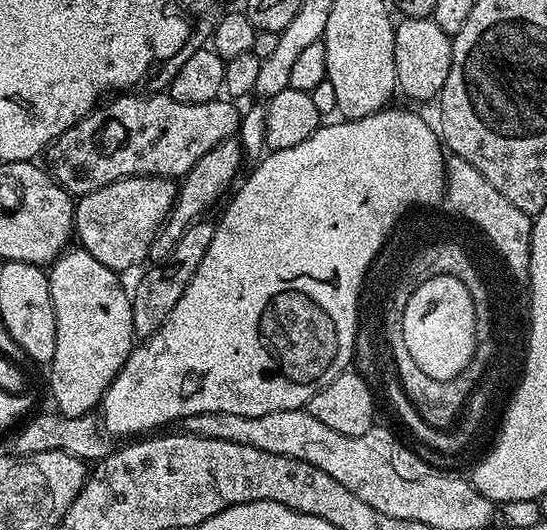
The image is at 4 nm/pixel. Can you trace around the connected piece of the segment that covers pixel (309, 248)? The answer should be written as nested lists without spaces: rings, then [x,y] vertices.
[[[384,107],[378,113],[356,121],[343,119],[338,122],[340,125],[320,124],[319,130],[309,135],[305,143],[297,143],[297,147],[285,147],[268,152],[256,164],[260,165],[247,178],[246,176],[242,178],[243,186],[241,181],[238,188],[230,194],[226,202],[227,210],[224,211],[223,218],[218,218],[213,243],[209,243],[209,251],[205,251],[197,271],[193,271],[193,279],[189,279],[185,295],[177,299],[177,307],[169,311],[169,319],[165,319],[161,328],[153,336],[146,338],[145,343],[136,344],[132,348],[127,356],[127,362],[105,391],[101,402],[104,425],[102,428],[112,438],[147,435],[158,430],[155,429],[158,425],[167,425],[170,421],[182,422],[189,415],[226,411],[229,415],[252,417],[269,415],[269,411],[301,409],[306,406],[309,399],[313,399],[313,395],[317,395],[317,391],[321,391],[321,387],[337,379],[337,375],[344,373],[352,364],[359,320],[359,296],[372,261],[378,256],[375,251],[377,231],[387,229],[387,225],[395,221],[395,213],[399,213],[399,209],[403,209],[407,201],[431,201],[431,197],[439,193],[439,162],[445,158],[440,134],[433,128],[432,122],[430,125],[425,118],[418,117],[407,109],[391,108]]]

